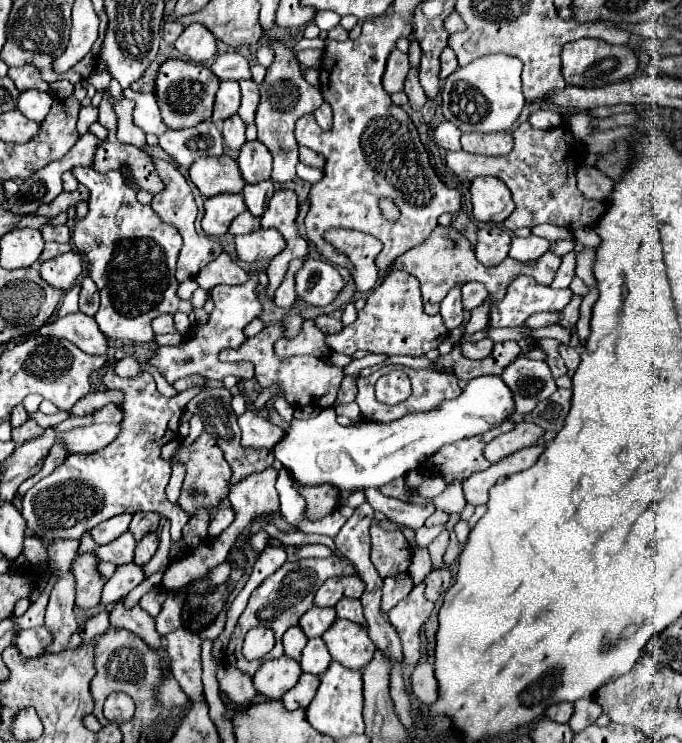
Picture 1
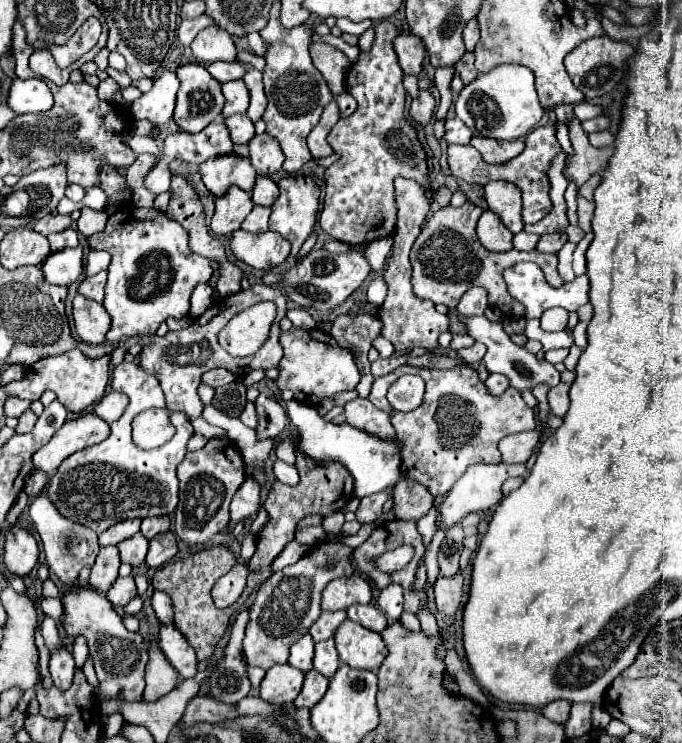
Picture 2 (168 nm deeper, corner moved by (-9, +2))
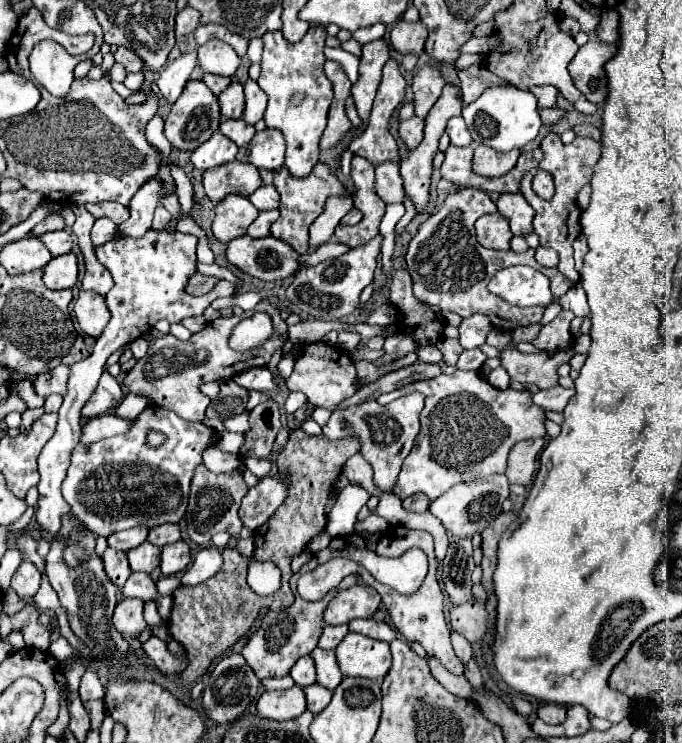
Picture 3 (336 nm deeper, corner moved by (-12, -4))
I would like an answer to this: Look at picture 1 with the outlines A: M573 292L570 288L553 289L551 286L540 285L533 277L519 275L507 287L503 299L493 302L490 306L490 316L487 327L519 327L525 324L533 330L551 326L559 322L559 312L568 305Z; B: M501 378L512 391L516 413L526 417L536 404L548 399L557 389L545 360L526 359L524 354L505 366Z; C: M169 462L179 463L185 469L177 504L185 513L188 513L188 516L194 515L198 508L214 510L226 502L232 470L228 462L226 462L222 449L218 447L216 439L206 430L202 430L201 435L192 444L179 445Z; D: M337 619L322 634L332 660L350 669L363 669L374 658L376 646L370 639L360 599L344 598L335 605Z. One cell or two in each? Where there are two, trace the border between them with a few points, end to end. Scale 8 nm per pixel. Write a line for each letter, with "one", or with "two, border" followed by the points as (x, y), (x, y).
A: two, border (558, 312), (538, 311), (533, 313), (525, 323)
B: one
C: one
D: two, border (337, 618), (347, 618), (366, 626)

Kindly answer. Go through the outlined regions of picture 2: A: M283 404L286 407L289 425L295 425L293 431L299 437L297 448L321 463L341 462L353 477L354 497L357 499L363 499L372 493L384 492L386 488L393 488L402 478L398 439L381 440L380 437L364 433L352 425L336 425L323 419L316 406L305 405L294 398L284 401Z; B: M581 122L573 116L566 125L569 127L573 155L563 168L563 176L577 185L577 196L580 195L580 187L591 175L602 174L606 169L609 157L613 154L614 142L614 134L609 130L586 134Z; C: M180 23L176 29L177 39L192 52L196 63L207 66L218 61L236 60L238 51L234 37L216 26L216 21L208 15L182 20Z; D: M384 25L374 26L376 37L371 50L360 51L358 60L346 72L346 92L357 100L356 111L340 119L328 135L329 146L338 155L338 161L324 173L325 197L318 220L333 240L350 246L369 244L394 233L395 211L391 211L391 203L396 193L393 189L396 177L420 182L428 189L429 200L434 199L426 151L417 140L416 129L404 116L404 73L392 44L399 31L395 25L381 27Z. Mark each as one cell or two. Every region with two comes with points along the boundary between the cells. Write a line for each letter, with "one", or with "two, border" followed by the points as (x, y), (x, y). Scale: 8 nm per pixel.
A: one
B: two, border (588, 134), (587, 140), (592, 146), (611, 146)
C: two, border (215, 26), (209, 25), (203, 28), (194, 37), (189, 49)
D: one

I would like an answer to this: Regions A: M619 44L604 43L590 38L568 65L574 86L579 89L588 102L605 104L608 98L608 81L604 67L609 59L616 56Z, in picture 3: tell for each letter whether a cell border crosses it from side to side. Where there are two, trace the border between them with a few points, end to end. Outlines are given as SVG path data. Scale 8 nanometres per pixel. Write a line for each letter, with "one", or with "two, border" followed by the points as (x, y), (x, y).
A: one

